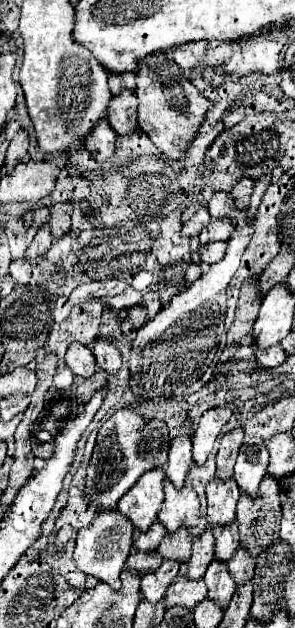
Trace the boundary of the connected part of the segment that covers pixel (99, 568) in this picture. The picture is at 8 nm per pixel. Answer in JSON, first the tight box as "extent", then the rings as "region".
{"extent":[74,511,134,589],"region":[[[118,511],[98,513],[90,525],[86,525],[78,531],[76,549],[74,549],[74,559],[76,559],[78,569],[108,583],[112,589],[118,589],[122,585],[120,573],[122,573],[126,559],[130,555],[130,549],[132,549],[132,531],[134,531],[132,521],[128,517],[122,517],[122,513],[118,513]]]}

